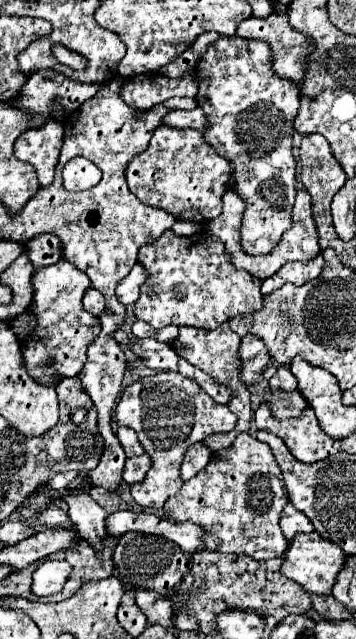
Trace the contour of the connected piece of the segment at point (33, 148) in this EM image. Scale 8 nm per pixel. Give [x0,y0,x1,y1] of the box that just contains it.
[16,120,62,186]

